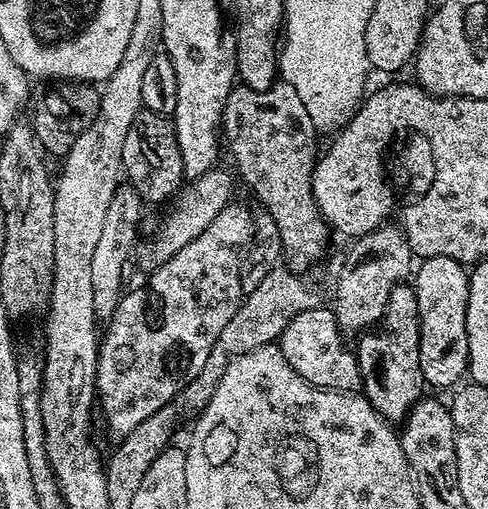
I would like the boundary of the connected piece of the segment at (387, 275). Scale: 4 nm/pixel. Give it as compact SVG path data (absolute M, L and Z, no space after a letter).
M385 221L353 243L356 244L349 249L336 279L334 310L340 333L345 337L359 337L375 328L386 313L392 290L401 286L407 280L404 278L407 275L409 278L414 271L414 256L404 236L404 228L395 222Z

